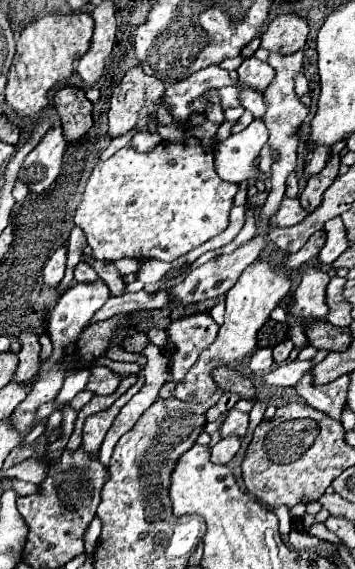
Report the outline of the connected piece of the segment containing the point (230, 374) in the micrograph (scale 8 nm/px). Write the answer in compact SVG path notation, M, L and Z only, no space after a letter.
M218 367L212 373L214 381L218 387L222 387L224 391L234 391L244 399L254 399L254 385L250 379L238 375L236 369L232 367Z

